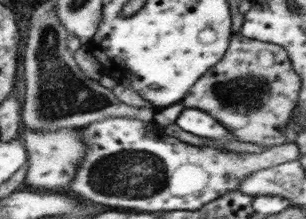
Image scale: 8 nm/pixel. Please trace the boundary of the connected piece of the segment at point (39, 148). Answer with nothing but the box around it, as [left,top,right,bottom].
[22,127,87,192]

